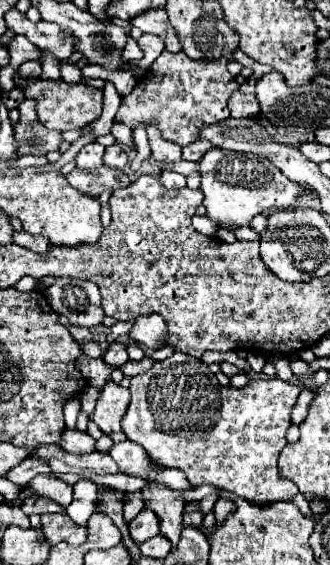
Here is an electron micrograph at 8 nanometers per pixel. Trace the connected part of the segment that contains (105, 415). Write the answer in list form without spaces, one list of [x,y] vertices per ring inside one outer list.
[[[107,380],[107,384],[101,388],[95,412],[91,414],[91,420],[103,430],[103,434],[111,436],[113,442],[127,440],[125,432],[121,430],[121,418],[127,412],[131,400],[131,392],[117,386],[113,380]]]

